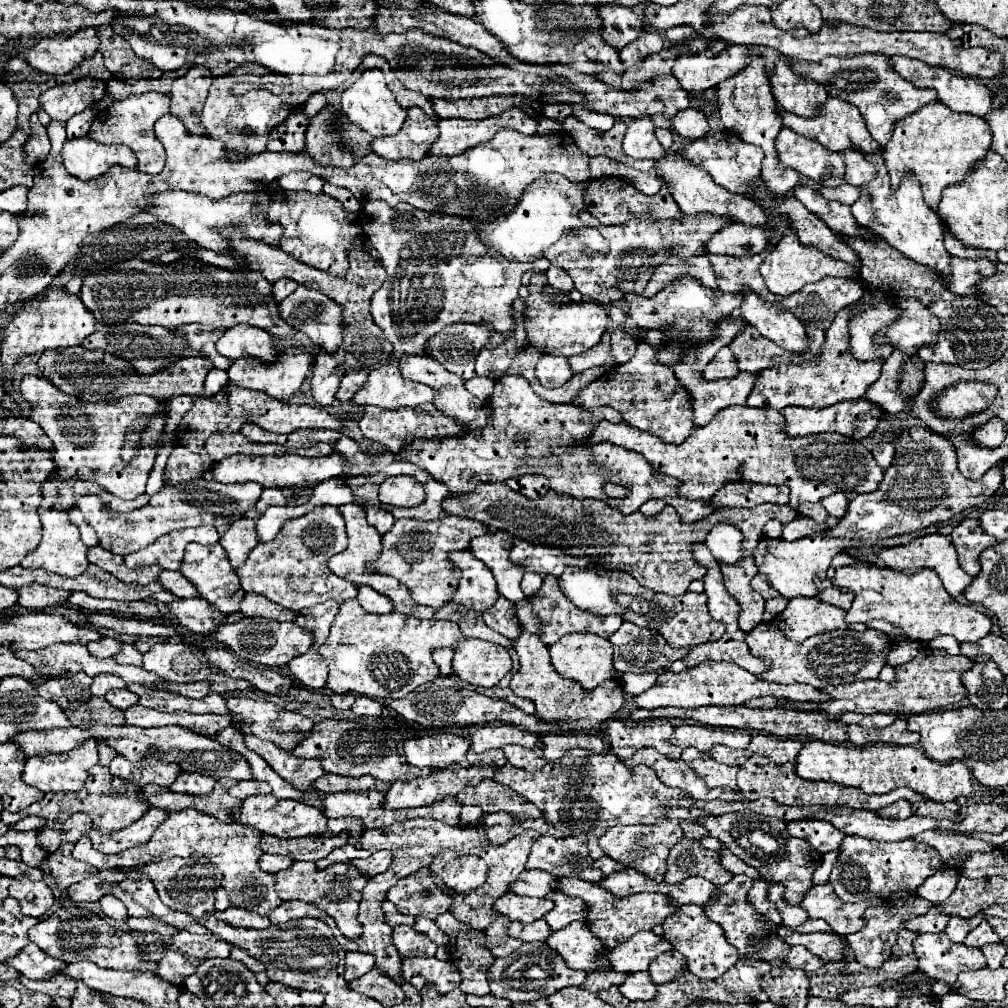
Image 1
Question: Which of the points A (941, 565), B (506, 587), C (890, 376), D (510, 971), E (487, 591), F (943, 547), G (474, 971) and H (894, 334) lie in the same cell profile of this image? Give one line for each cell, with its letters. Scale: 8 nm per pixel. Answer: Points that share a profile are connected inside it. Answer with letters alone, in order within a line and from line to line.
A F
B
C
D
E
G
H

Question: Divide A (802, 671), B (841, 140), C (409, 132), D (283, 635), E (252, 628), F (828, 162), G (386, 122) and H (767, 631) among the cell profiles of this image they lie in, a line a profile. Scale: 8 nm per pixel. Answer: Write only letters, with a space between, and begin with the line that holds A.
A H
B
C
D E
F
G

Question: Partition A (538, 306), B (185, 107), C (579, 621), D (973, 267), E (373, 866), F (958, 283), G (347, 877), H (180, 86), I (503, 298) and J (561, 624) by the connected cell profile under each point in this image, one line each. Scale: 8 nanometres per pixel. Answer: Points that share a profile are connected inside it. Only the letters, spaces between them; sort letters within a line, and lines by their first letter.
A
B H
C J
D F
E
G
I

